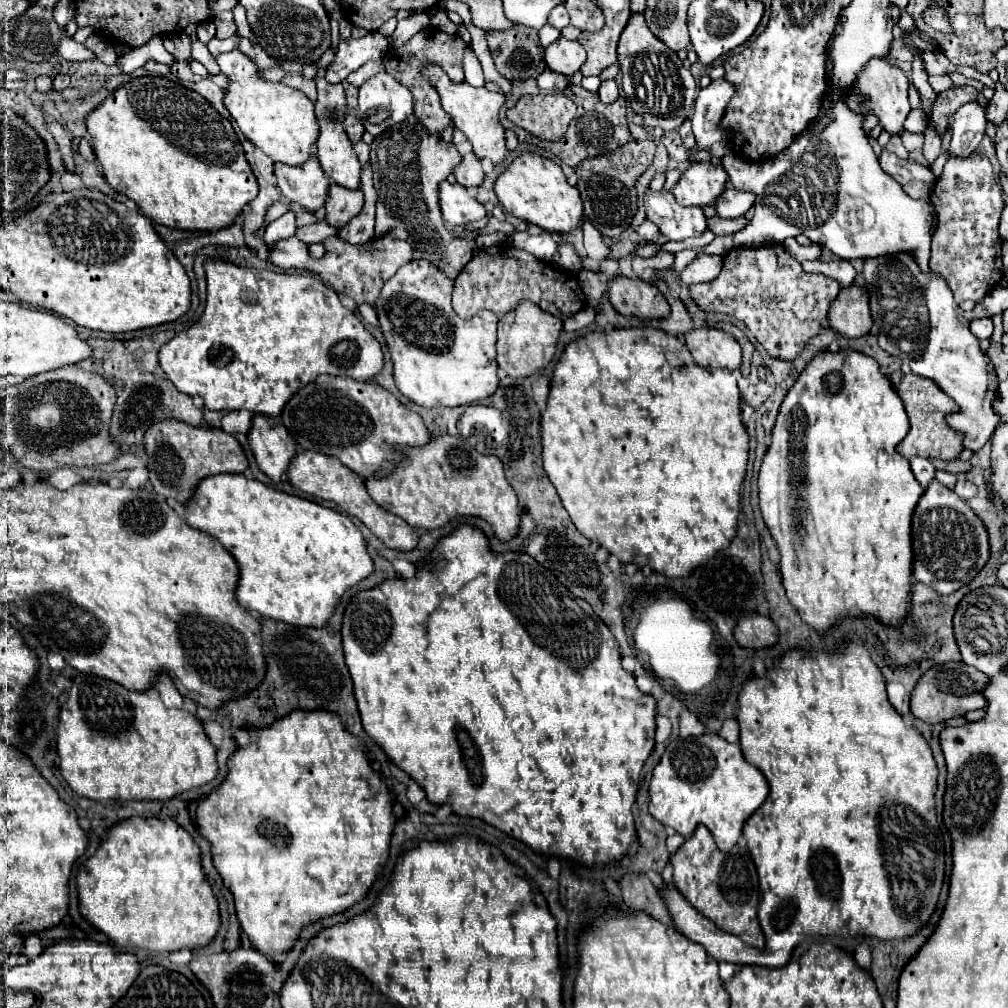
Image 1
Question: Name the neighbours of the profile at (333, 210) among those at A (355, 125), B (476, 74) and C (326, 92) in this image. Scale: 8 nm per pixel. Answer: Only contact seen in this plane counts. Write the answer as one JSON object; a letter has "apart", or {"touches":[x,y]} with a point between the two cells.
{"A":"apart","B":"apart","C":{"touches":[344,187]}}

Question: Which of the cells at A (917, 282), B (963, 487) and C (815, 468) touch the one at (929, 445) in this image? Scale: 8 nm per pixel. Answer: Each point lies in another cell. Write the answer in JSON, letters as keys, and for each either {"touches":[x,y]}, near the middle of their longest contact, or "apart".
{"A":{"touches":[947,412]},"B":"apart","C":{"touches":[907,417]}}

